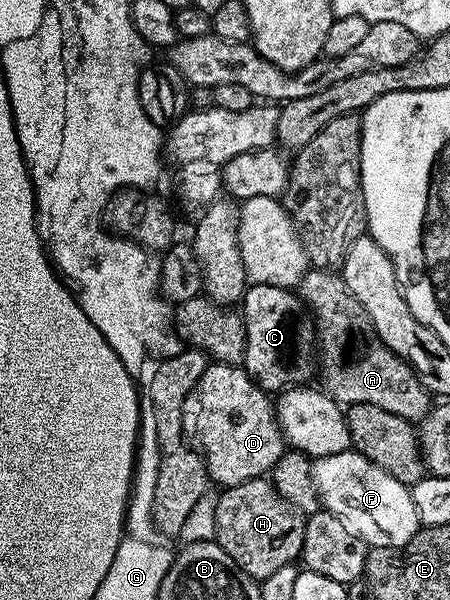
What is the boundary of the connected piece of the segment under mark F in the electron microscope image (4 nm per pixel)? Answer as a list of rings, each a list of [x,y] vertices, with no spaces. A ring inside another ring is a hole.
[[[354,451],[325,455],[314,458],[311,466],[320,506],[328,509],[333,515],[337,515],[337,519],[341,519],[341,523],[345,523],[345,527],[349,527],[349,531],[357,534],[369,547],[404,549],[409,543],[409,539],[413,539],[413,535],[419,532],[421,528],[419,516],[417,507],[413,507],[410,488],[401,484],[397,479],[393,479],[393,475],[389,475],[389,471],[377,467],[377,463],[365,459],[365,455]]]

